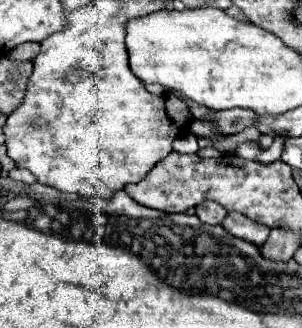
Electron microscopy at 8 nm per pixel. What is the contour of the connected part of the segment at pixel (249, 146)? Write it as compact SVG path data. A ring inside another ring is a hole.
M244 141L244 143L240 143L240 145L234 149L234 153L236 153L238 157L242 157L242 159L256 159L262 151L264 151L264 149L260 147L258 141Z

